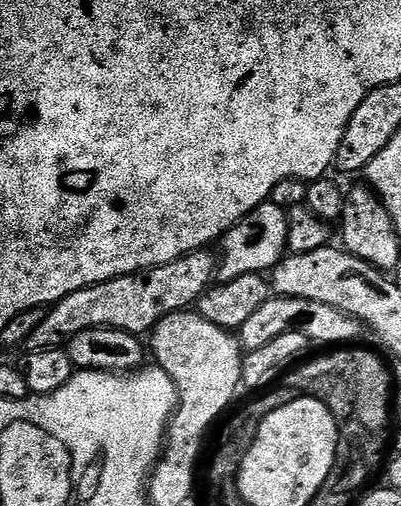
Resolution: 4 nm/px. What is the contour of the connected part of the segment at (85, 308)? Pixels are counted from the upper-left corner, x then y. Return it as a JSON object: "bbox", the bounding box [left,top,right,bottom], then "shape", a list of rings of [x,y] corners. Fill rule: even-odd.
{"bbox":[24,248,215,351],"shape":[[[203,248],[180,256],[180,260],[154,266],[151,270],[125,274],[95,286],[80,288],[80,292],[64,296],[46,310],[44,320],[40,320],[40,324],[24,343],[25,349],[31,351],[62,348],[72,336],[76,336],[76,332],[101,326],[139,336],[149,335],[155,324],[166,314],[190,310],[197,303],[198,297],[210,289],[215,276],[215,255],[209,249]]]}

